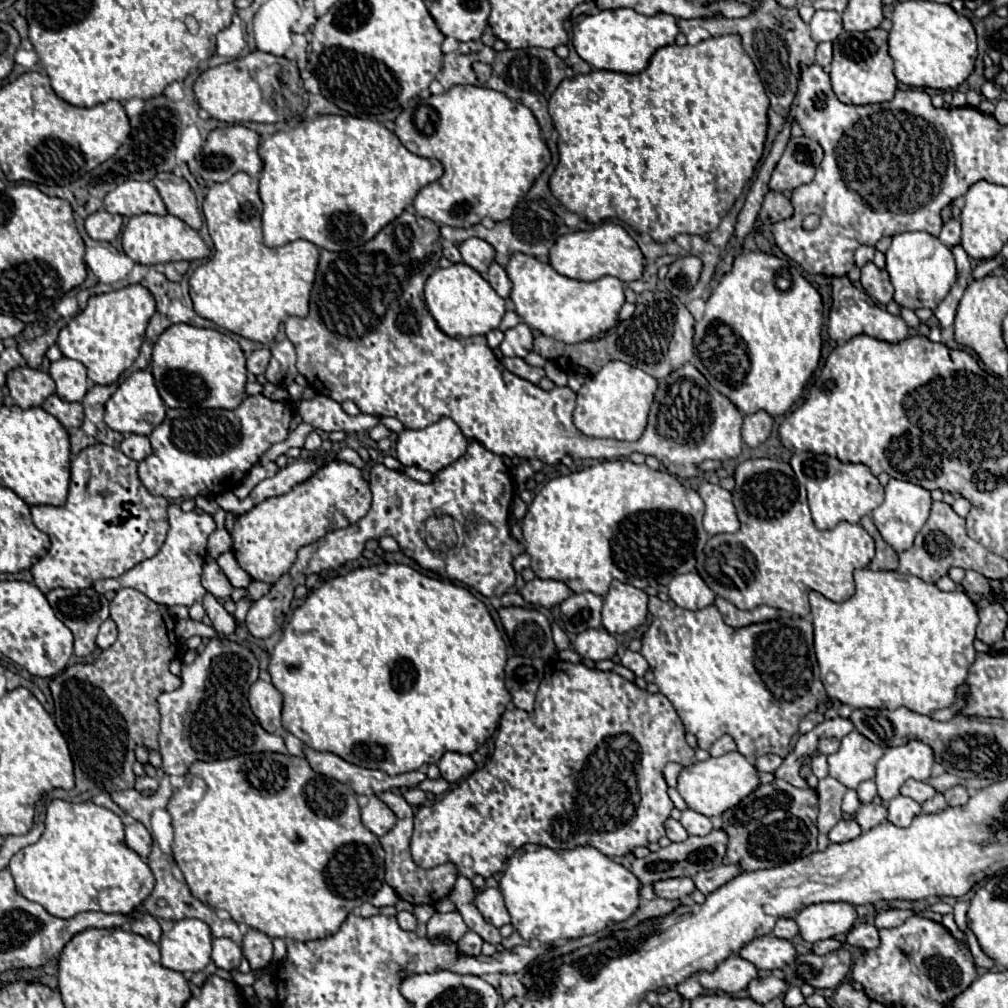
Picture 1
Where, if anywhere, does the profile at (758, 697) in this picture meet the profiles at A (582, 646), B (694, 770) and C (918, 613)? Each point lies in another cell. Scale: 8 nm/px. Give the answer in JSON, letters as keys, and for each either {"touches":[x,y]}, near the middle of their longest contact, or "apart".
{"A":"apart","B":{"touches":[744,755]},"C":{"touches":[817,662]}}

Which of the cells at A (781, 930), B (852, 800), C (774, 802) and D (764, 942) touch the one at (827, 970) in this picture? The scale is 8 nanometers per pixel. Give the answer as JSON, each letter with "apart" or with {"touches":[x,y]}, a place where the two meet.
{"A":"apart","B":"apart","C":"apart","D":{"touches":[790,962]}}

